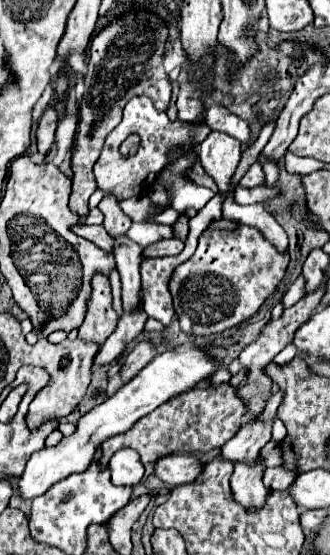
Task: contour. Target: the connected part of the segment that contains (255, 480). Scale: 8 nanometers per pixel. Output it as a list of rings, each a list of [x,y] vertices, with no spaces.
[[[256,460],[256,466],[234,466],[234,474],[230,478],[230,490],[232,498],[240,502],[246,510],[258,510],[264,506],[268,490],[262,484],[262,472],[264,466],[260,460]]]

